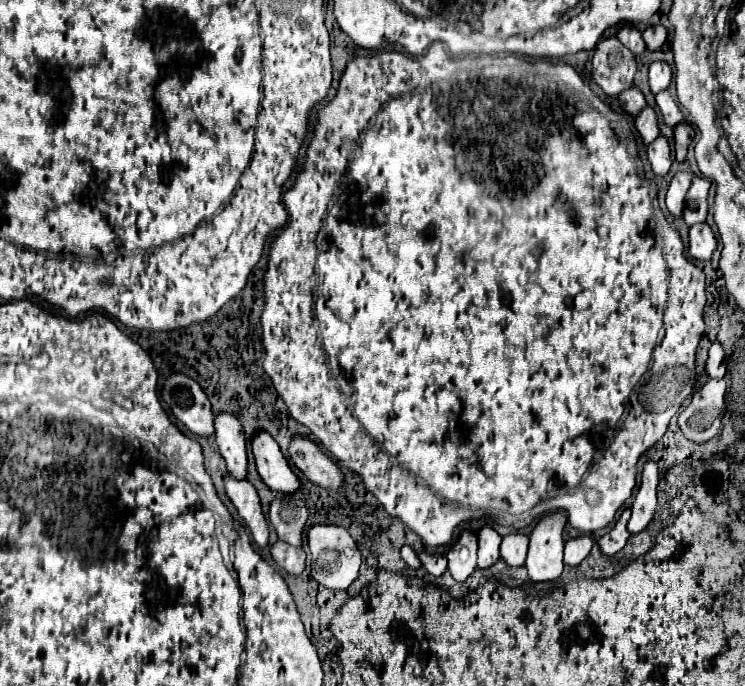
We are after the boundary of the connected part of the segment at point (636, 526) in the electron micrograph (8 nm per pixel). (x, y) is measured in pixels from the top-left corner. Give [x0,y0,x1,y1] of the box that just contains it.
[628,460,658,534]

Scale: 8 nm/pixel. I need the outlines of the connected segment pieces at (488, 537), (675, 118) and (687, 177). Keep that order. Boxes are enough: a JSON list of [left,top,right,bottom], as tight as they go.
[[478,526,502,568],[656,90,682,128],[666,172,692,218]]

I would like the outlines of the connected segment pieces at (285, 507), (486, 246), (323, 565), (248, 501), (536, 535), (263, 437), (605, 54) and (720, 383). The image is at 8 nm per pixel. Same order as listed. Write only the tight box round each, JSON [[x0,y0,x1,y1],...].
[[268,498,308,546],[262,42,706,546],[308,524,362,590],[224,476,270,548],[526,512,566,582],[252,432,300,494],[592,38,634,96],[678,380,724,442]]

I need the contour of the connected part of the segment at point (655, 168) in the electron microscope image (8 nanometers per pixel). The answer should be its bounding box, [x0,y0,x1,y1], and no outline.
[648,136,672,176]

